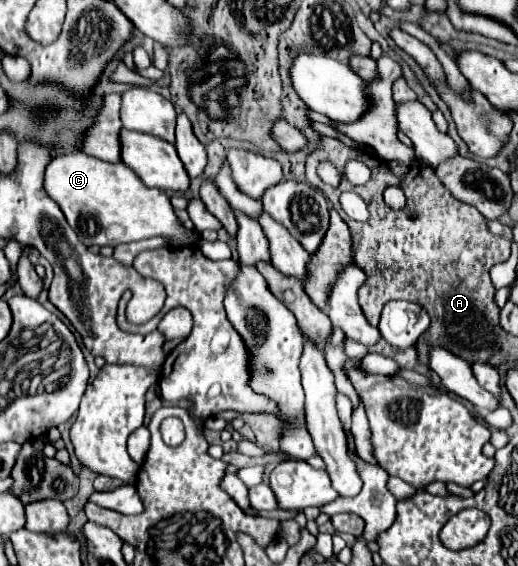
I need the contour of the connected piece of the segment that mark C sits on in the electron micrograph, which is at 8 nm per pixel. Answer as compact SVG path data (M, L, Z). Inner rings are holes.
M83 152L63 154L47 164L43 186L51 200L61 206L69 226L85 246L117 246L121 242L135 242L153 236L171 238L173 246L195 244L191 230L185 230L179 224L167 194L159 188L145 186L133 170L125 168L121 162L103 162Z

